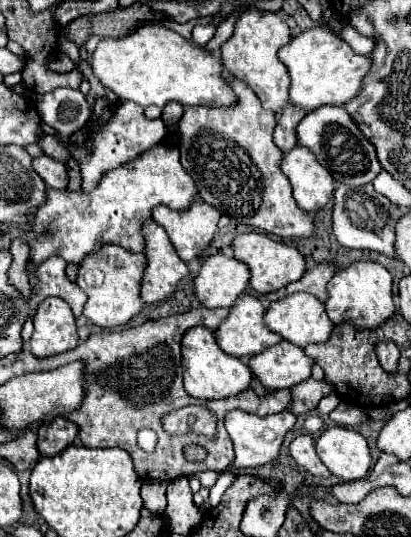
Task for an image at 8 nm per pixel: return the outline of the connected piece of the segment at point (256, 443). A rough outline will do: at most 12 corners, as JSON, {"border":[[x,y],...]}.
{"border":[[226,415],[236,457],[226,471],[254,469],[280,455],[296,417]]}

